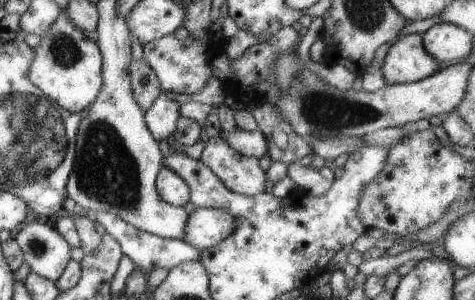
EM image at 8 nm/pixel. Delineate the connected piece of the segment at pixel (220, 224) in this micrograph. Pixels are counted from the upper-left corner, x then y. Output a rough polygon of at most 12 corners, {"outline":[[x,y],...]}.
{"outline":[[194,207],[182,240],[199,251],[232,237],[222,209]]}

